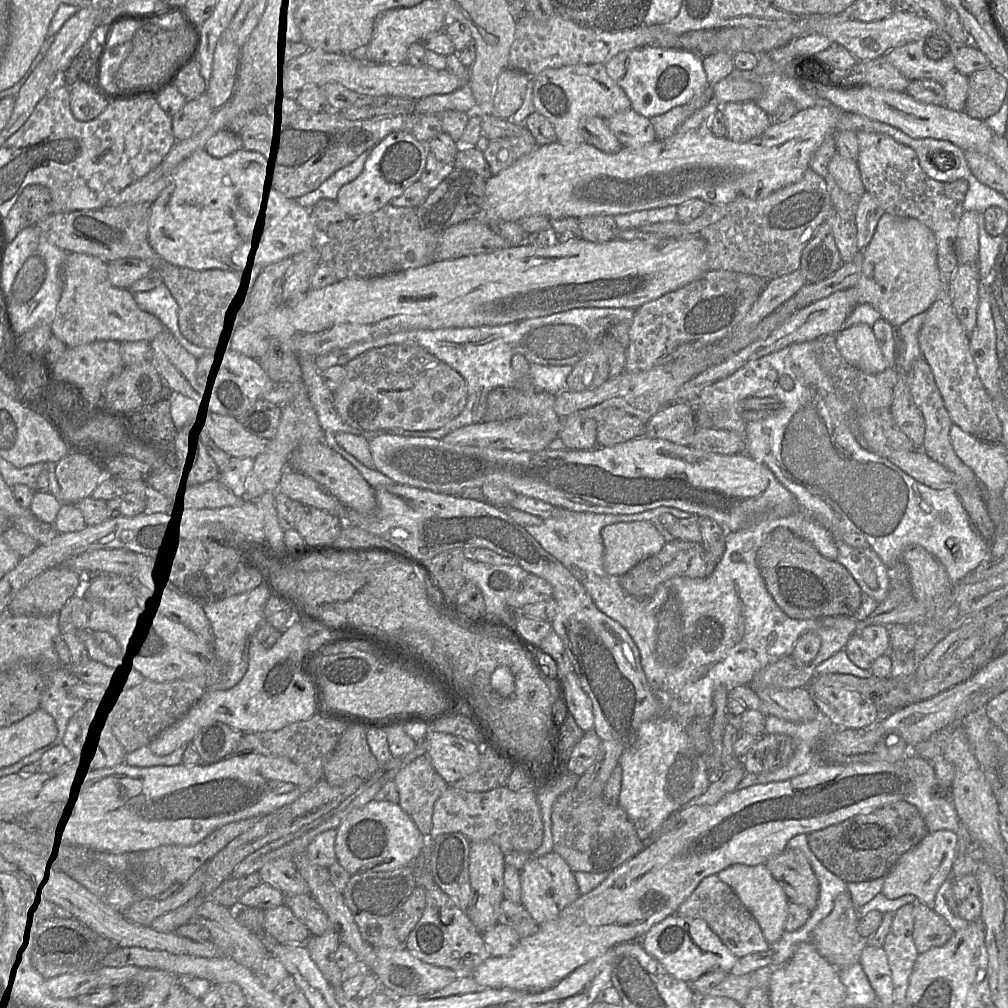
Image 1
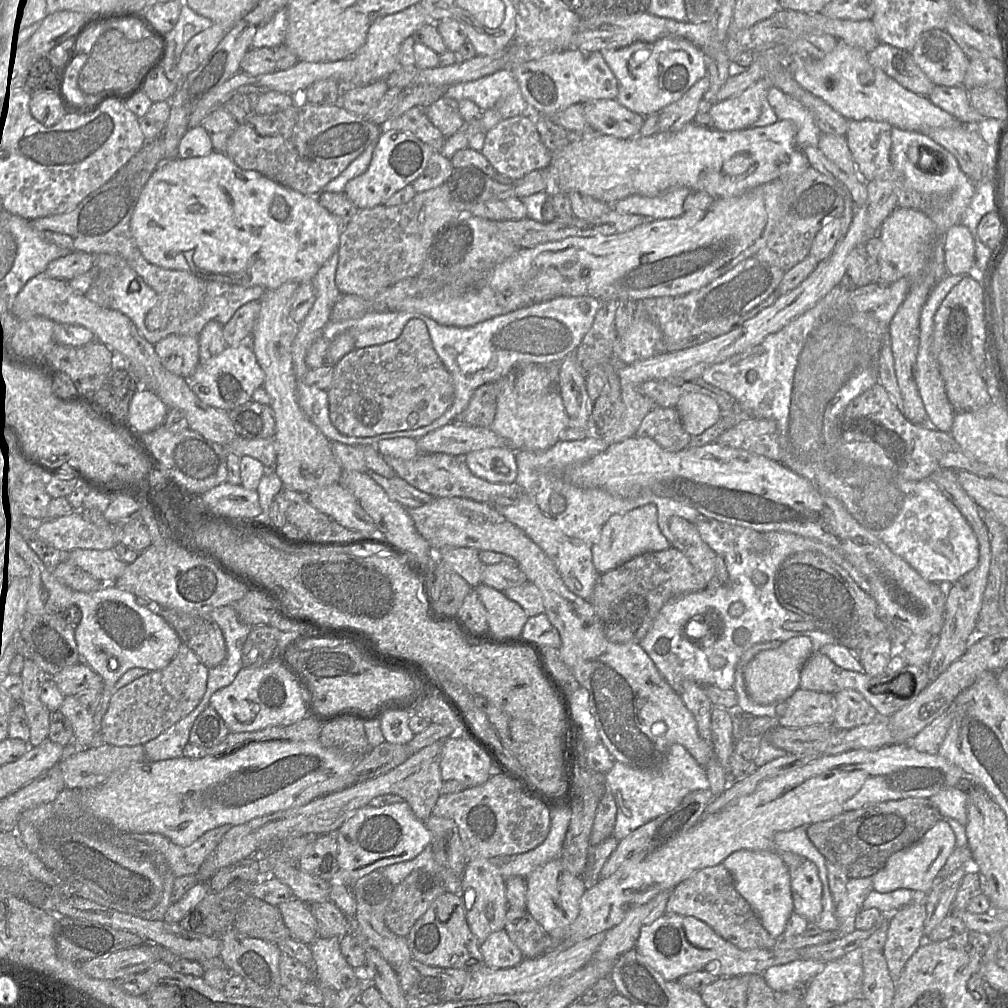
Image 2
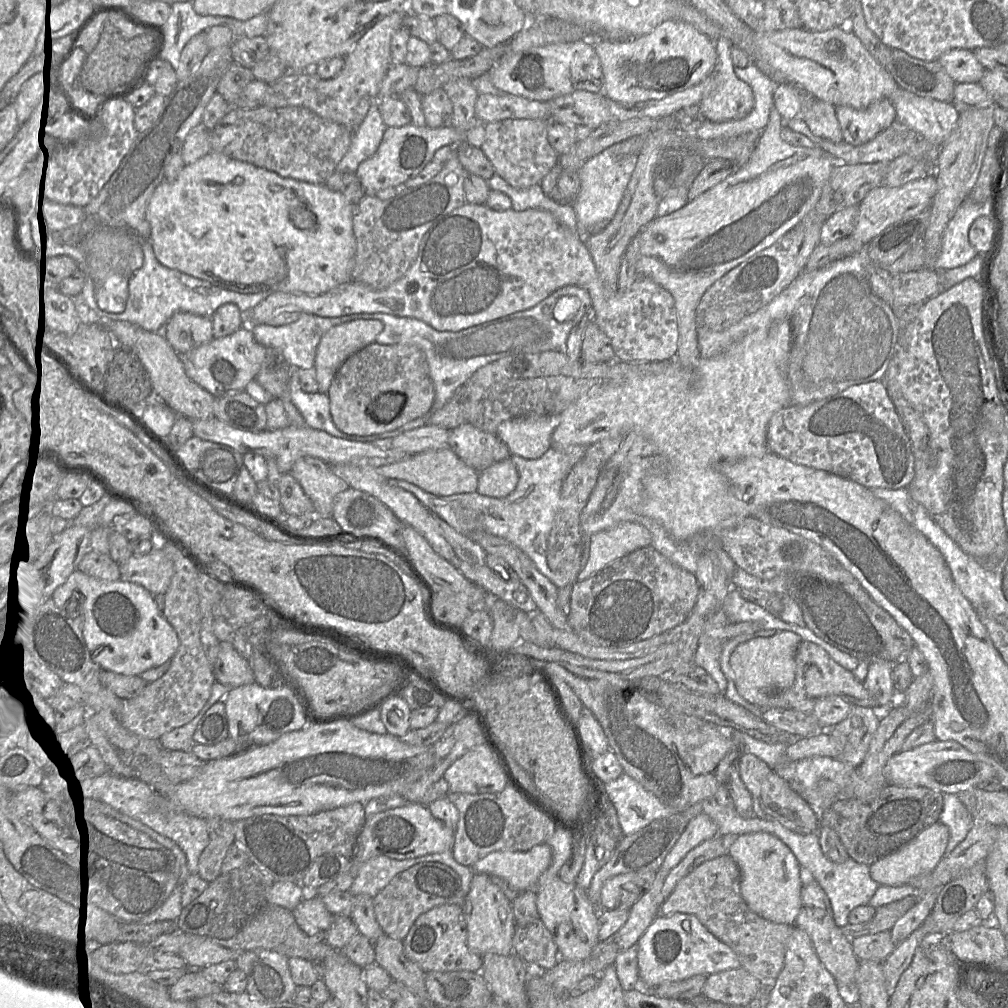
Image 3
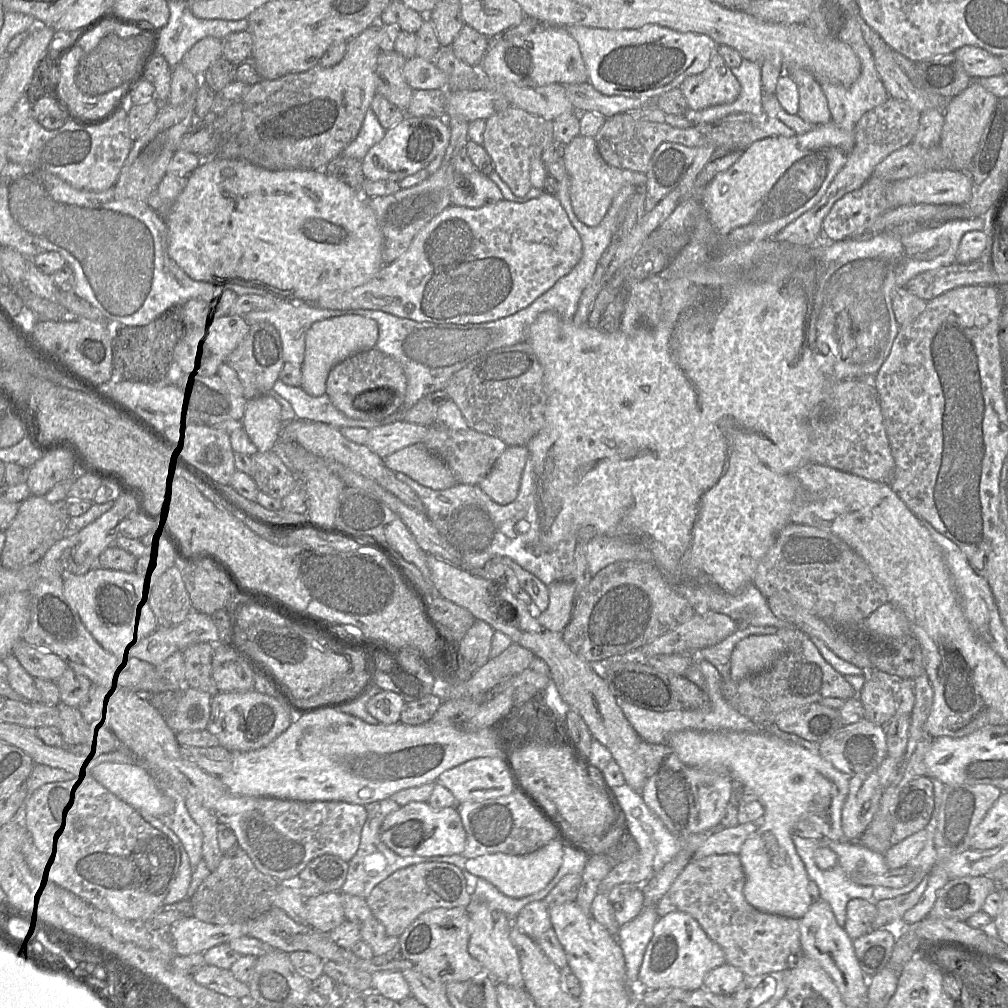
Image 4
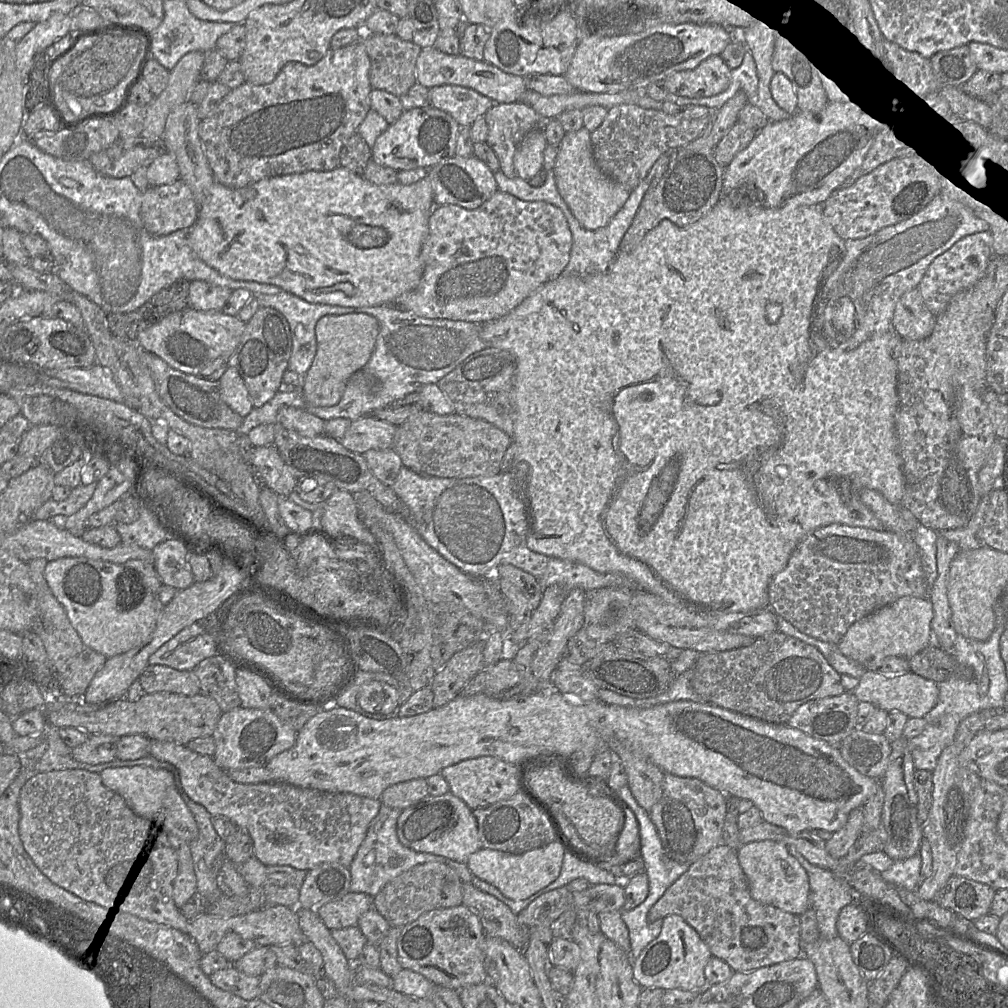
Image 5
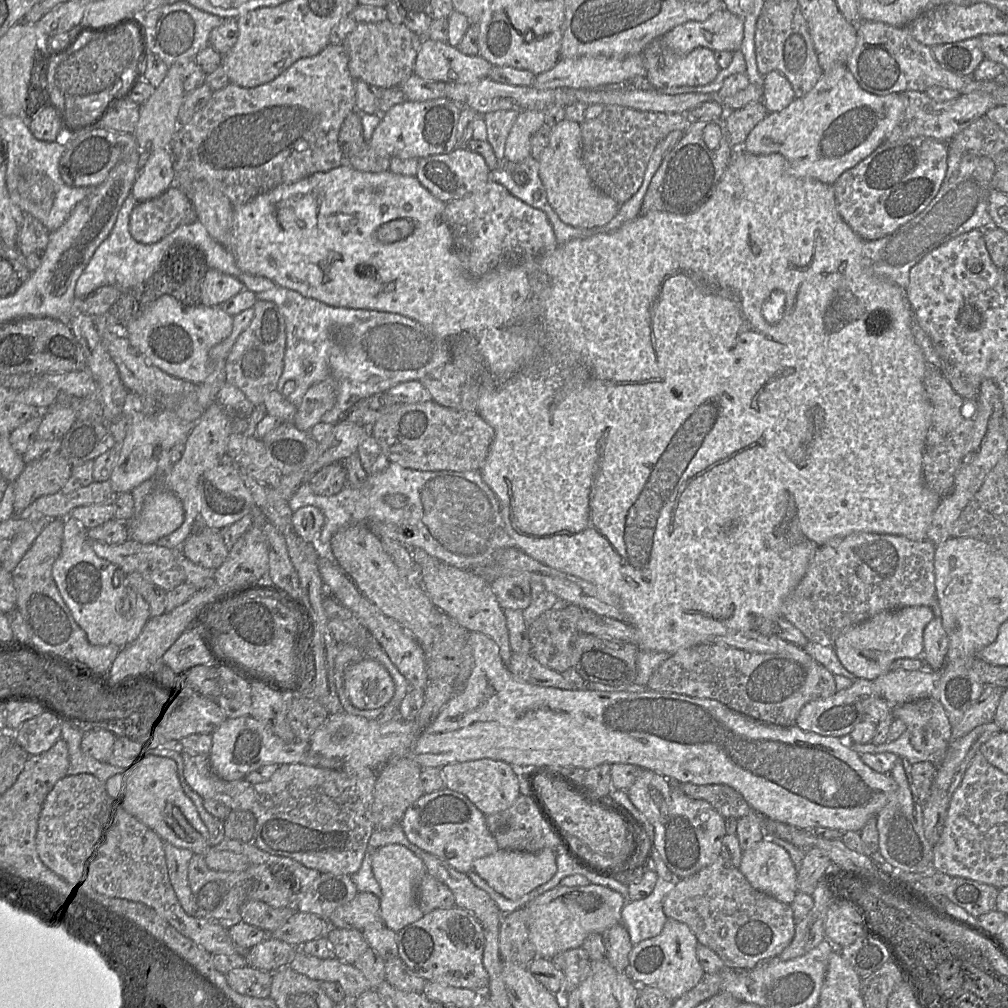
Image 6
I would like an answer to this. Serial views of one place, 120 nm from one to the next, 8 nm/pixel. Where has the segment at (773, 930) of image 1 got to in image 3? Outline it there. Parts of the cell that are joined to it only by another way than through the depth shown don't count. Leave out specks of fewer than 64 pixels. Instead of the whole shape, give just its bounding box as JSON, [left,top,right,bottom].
[728,832,801,925]

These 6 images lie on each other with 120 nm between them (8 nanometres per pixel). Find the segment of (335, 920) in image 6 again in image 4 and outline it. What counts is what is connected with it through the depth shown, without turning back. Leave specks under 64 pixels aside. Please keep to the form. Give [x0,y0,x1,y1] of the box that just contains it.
[305,892,346,934]

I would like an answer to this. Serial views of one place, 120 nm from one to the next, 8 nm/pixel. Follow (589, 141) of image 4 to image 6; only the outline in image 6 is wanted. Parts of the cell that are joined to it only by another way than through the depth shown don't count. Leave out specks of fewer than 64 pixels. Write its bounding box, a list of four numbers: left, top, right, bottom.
[538,119,619,228]

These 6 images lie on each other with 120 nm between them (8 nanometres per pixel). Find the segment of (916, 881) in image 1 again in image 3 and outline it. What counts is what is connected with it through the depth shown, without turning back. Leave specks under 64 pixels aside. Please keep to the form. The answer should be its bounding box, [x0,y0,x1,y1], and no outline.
[870,822,950,886]

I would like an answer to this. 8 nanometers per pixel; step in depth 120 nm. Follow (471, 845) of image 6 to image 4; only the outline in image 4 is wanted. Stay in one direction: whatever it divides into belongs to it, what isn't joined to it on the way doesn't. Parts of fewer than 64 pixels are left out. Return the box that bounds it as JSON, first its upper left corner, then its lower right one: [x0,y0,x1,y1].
[380,802,467,857]

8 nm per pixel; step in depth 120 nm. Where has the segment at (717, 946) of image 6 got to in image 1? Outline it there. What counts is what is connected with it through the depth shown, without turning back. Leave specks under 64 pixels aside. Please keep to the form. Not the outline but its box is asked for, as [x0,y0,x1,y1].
[677,874,770,958]

